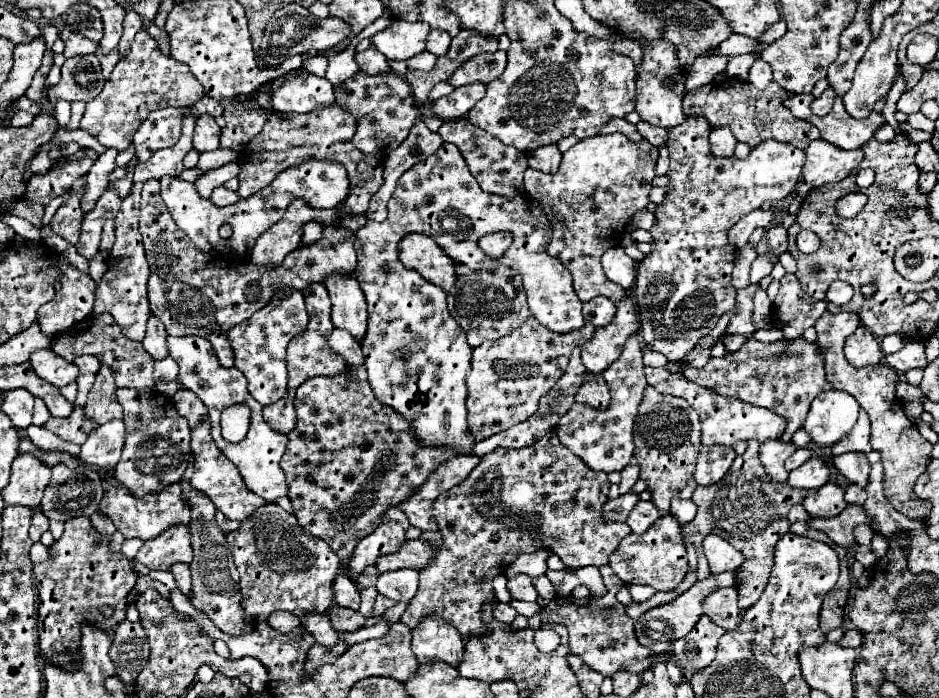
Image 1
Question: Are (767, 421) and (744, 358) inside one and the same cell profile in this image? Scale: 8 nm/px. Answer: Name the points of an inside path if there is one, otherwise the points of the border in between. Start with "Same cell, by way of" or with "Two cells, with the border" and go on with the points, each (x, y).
Two cells, with the border (729, 397), (737, 397), (737, 399), (746, 401), (748, 404), (767, 408), (778, 414), (778, 416), (782, 416), (786, 420), (786, 427), (781, 438)

